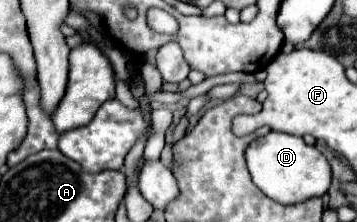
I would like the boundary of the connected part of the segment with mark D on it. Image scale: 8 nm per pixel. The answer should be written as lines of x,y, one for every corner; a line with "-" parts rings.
269,132
267,136
253,140
247,146
245,156
255,186
279,204
299,204
301,200
321,198
331,186
329,162
315,146
307,146
299,136

